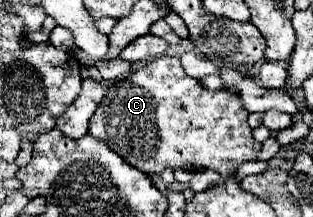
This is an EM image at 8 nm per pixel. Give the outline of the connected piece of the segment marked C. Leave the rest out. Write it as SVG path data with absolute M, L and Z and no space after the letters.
M161 56L147 62L143 68L133 72L133 82L113 84L105 88L103 100L97 106L89 122L89 134L103 140L111 150L115 150L127 164L145 172L161 174L165 168L181 168L187 172L215 170L223 178L235 174L237 166L245 160L255 160L261 144L253 138L247 124L247 112L233 92L227 90L205 90L199 80L187 76L179 64L177 56Z

